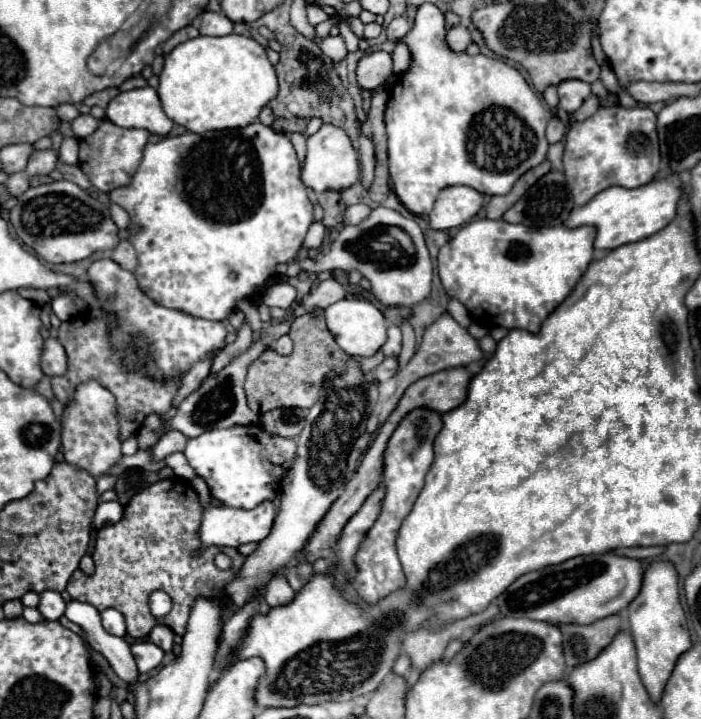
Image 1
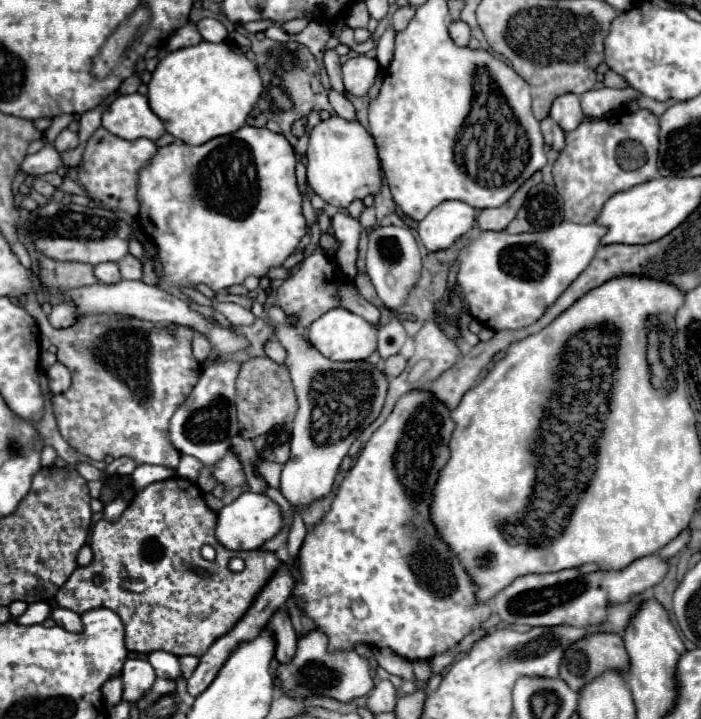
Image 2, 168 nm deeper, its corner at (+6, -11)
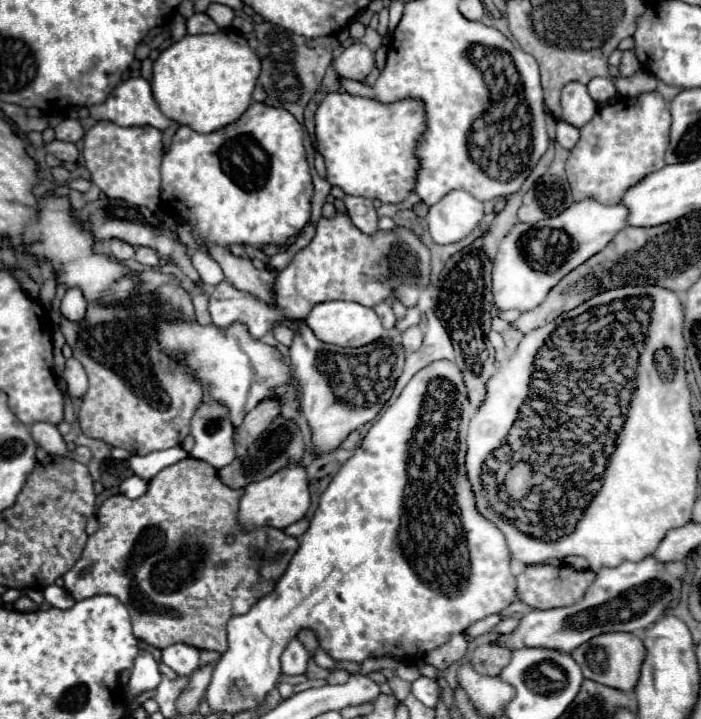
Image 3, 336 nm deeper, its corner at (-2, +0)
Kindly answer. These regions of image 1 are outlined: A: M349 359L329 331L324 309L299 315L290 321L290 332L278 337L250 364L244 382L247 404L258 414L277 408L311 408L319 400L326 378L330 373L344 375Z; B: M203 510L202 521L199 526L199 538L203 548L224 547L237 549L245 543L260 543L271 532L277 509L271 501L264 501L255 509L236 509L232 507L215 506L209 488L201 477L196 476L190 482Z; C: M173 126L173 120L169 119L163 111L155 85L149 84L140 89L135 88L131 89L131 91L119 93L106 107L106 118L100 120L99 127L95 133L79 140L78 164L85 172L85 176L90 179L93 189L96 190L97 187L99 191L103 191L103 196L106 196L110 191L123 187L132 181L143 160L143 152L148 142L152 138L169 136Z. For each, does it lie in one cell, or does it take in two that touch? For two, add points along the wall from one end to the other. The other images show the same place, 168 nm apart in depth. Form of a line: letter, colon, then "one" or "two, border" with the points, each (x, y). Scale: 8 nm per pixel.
A: two, border (289, 333), (293, 344), (292, 351), (289, 354), (280, 354), (270, 347)
B: one
C: two, border (106, 118), (119, 126), (144, 128), (151, 138)

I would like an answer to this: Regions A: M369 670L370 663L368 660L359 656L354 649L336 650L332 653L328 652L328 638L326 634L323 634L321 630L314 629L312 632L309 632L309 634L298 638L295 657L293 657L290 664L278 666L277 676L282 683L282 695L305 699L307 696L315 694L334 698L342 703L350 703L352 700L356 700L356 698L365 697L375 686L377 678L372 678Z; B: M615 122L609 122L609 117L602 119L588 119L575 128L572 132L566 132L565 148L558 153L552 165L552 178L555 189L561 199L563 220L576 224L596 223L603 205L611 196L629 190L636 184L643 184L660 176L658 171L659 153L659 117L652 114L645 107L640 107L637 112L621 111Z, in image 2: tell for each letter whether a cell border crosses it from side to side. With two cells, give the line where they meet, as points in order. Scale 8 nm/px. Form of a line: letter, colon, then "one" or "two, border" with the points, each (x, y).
A: one
B: one

